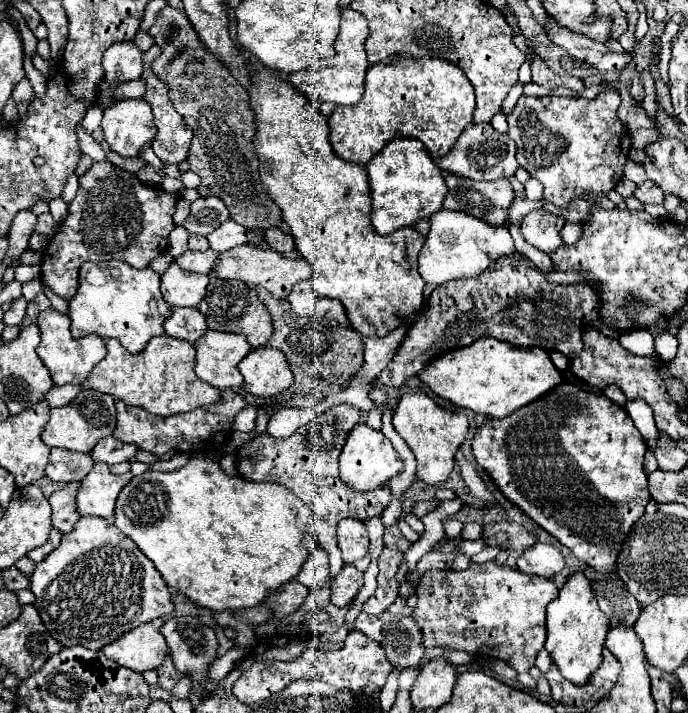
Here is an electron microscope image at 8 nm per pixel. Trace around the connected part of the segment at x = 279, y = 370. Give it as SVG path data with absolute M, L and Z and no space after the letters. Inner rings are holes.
M256 348L240 364L244 376L244 392L258 398L274 398L288 390L294 382L290 366L276 348Z

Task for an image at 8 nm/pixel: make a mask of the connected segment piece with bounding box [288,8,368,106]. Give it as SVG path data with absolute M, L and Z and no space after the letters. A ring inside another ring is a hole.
M342 8L342 20L340 20L340 32L336 36L336 56L330 60L320 60L308 70L296 72L288 76L288 82L310 96L316 104L322 102L332 102L336 106L346 106L346 104L356 104L360 102L364 94L364 76L368 70L368 60L364 52L364 42L368 36L368 22L364 16L354 12L352 8Z

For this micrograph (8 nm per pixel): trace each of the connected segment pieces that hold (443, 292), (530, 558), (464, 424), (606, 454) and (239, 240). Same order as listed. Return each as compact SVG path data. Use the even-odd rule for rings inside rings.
M518 252L516 256L504 256L504 260L496 260L492 268L486 268L484 274L472 280L440 284L428 298L426 308L416 316L392 362L378 374L378 382L398 388L408 376L416 376L434 358L484 336L522 348L540 346L548 352L560 350L566 358L576 358L584 346L582 320L596 304L598 296L590 286L550 284L526 256Z
M538 542L518 558L516 568L524 574L552 578L564 568L564 556L556 546Z
M404 394L394 412L392 424L396 432L406 440L410 450L416 456L416 478L436 486L444 482L454 468L454 454L462 446L468 434L468 420L462 412L452 412L440 408L426 394Z
M570 382L552 388L548 396L526 404L520 412L512 412L512 416L504 420L486 420L472 438L472 454L498 490L578 560L584 560L598 572L616 568L616 556L632 524L644 514L650 500L648 478L642 466L646 450L646 438L638 432L622 406L614 404L604 394L582 390Z
M228 220L220 228L216 228L212 234L208 234L208 242L210 242L210 248L216 252L232 250L240 244L246 244L246 228L236 224L234 220Z

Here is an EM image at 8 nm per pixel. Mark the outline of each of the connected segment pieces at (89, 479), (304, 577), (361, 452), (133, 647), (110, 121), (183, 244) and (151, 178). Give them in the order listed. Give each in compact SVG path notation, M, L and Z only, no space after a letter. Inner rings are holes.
M94 464L94 468L84 476L84 480L80 480L80 488L76 492L78 514L112 520L116 498L130 480L132 472L116 476L106 464Z
M316 544L310 550L308 560L306 560L298 580L304 582L308 589L312 590L312 588L320 586L326 580L326 576L328 576L328 552L320 544Z
M358 424L350 434L340 454L340 480L358 492L370 492L382 488L402 470L402 460L394 450L392 442L380 432L372 430L366 424Z
M148 622L108 644L102 652L120 666L126 666L134 672L146 672L162 666L164 658L168 656L168 646L160 630Z
M142 98L118 100L104 110L102 118L104 140L122 158L138 158L144 144L156 136L154 116Z
M175 228L169 235L169 242L167 245L167 251L178 258L182 256L188 248L188 232L185 228Z
M147 163L146 166L136 174L139 180L149 186L160 185L162 181L162 178L154 171L153 166L149 163Z

